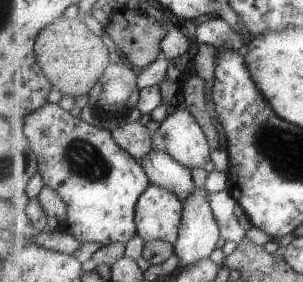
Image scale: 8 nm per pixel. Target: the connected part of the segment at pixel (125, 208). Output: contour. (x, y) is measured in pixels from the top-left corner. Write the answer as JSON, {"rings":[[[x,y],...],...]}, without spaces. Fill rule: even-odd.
{"rings":[[[55,98],[27,115],[23,123],[32,151],[38,156],[40,172],[37,184],[54,188],[67,203],[67,222],[62,224],[61,230],[74,236],[82,244],[99,242],[102,246],[117,241],[126,243],[138,234],[136,206],[152,181],[144,165],[115,140],[110,128],[96,127],[82,116],[73,116],[71,112],[63,110]]]}

